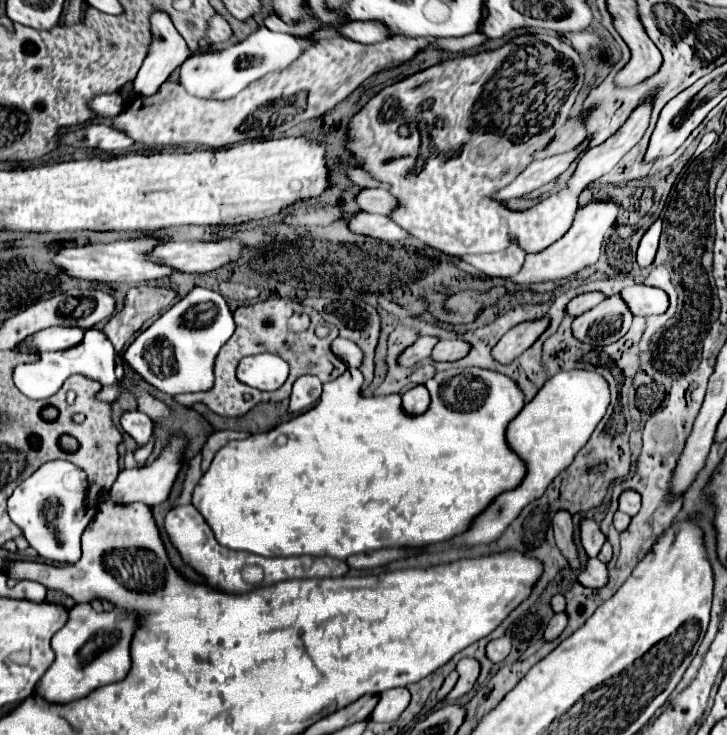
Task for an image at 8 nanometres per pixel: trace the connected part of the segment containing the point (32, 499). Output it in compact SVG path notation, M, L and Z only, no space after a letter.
M51 460L15 488L7 500L7 512L39 556L61 564L73 564L81 558L81 534L97 510L87 502L87 492L89 482L81 468L67 460Z

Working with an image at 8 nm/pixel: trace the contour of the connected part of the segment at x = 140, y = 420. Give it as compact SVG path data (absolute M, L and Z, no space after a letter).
M125 412L121 416L121 428L137 442L139 448L143 448L153 434L153 422L143 412Z

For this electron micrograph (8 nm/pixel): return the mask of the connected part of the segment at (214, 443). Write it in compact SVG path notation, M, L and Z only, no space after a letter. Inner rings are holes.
M213 430L213 432L209 434L209 438L207 438L207 442L205 442L205 444L203 444L203 448L201 448L201 456L203 456L201 470L203 470L203 472L207 472L207 468L209 468L211 460L213 460L213 456L215 456L215 452L217 452L221 446L225 446L229 440L247 438L247 436L249 436L247 432L233 432L233 430Z

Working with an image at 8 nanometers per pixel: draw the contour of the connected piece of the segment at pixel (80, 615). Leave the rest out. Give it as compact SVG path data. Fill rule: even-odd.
M75 604L69 612L67 624L51 640L51 646L55 650L55 662L41 676L41 680L35 686L35 692L51 702L73 702L87 696L99 686L123 680L131 666L129 644L135 628L137 620L135 614L129 610L109 610L99 614L91 608L91 604ZM87 642L95 642L99 650L95 656L87 658L85 664L81 652Z

